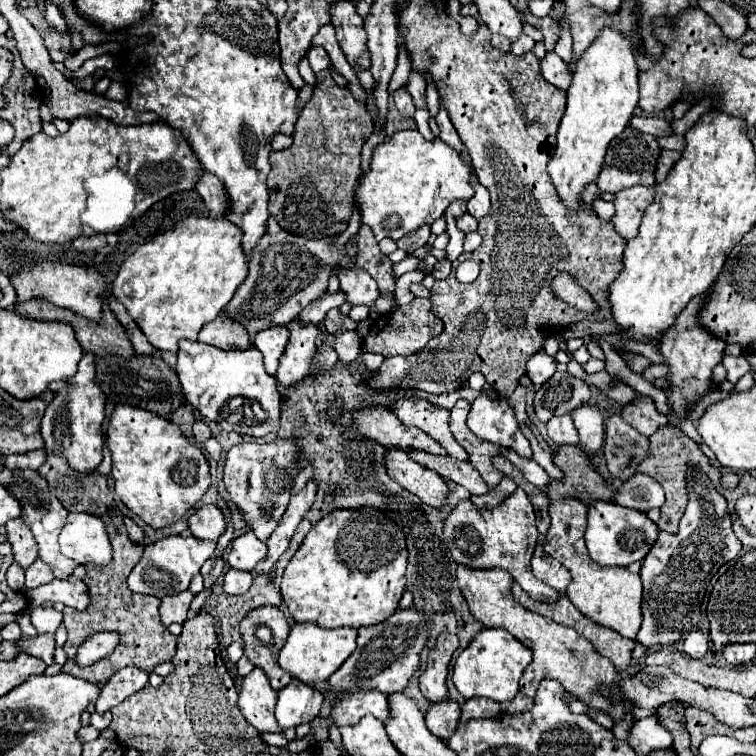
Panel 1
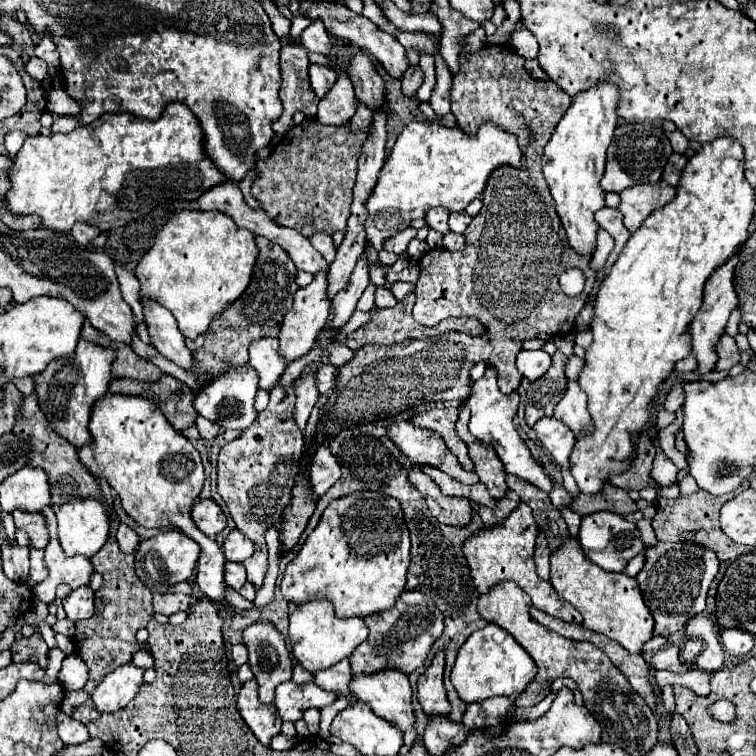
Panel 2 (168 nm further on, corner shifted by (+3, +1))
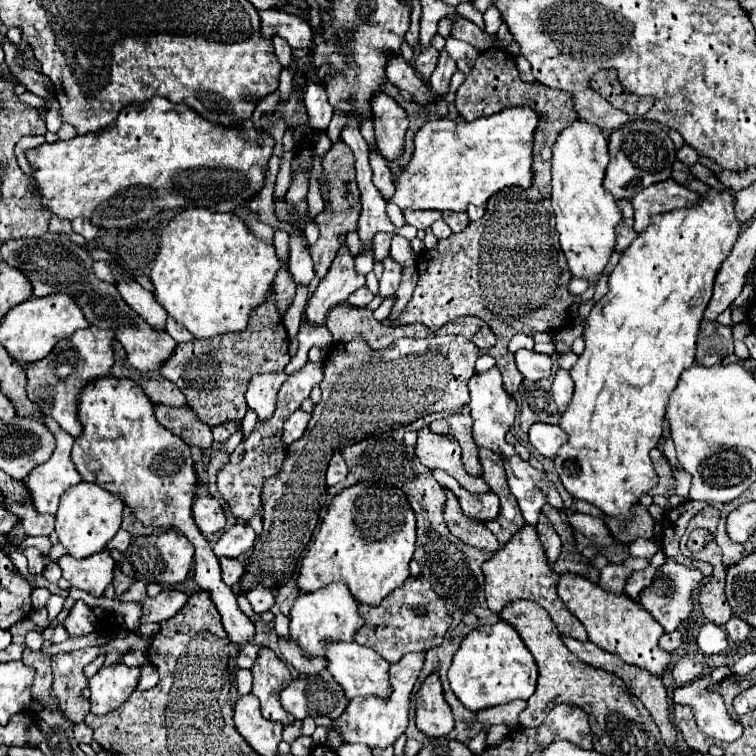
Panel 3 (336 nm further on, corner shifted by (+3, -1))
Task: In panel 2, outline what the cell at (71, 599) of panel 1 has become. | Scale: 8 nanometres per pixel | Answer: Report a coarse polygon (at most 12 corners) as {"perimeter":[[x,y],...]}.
{"perimeter":[[73,590],[63,600],[71,622],[93,616],[93,590]]}

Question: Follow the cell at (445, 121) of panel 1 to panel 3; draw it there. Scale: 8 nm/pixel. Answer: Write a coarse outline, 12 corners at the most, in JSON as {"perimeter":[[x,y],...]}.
{"perimeter":[[443,50],[433,76],[431,90],[439,98],[447,96],[455,70],[455,60]]}

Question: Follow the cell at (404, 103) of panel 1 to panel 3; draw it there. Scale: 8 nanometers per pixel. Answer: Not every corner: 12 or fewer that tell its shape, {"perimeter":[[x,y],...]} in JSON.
{"perimeter":[[435,48],[421,52],[413,68],[427,82],[437,66],[439,52]]}

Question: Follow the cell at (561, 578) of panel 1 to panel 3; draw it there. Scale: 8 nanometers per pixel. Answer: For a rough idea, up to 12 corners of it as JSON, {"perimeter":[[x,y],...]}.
{"perimeter":[[545,516],[537,532],[547,562],[553,564],[561,552],[561,540]]}

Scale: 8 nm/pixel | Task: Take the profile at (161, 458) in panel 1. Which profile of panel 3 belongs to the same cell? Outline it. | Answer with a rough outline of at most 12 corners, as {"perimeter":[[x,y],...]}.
{"perimeter":[[133,380],[79,394],[71,460],[143,526],[195,546],[229,638],[255,634],[191,514],[189,446]]}

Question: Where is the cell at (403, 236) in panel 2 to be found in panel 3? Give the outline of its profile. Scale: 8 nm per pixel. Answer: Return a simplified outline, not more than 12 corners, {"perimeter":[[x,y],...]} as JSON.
{"perimeter":[[391,232],[373,238],[375,262],[389,256]]}

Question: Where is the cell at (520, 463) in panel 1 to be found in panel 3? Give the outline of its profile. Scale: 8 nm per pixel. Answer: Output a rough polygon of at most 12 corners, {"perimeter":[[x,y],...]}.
{"perimeter":[[607,564],[599,574],[599,584],[607,592],[621,592],[627,566]]}

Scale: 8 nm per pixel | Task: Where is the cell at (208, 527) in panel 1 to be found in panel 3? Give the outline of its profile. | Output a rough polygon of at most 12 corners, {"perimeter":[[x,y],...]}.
{"perimeter":[[213,496],[193,500],[193,518],[205,536],[225,528]]}

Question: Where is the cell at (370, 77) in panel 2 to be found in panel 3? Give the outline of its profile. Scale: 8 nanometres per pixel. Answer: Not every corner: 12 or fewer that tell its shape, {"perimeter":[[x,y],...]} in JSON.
{"perimeter":[[385,92],[371,98],[375,142],[387,160],[401,156],[405,110]]}

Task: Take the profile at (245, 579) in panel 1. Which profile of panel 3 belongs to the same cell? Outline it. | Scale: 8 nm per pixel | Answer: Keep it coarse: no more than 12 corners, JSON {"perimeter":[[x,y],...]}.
{"perimeter":[[219,558],[223,582],[239,584],[245,566],[235,558]]}

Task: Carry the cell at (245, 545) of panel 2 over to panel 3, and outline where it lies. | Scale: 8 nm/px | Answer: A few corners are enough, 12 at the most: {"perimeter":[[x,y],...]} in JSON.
{"perimeter":[[235,524],[221,534],[213,552],[239,558],[253,548],[251,526]]}

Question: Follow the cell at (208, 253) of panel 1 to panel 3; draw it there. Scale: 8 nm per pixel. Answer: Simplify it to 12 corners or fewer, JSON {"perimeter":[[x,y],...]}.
{"perimeter":[[179,212],[151,268],[195,338],[243,330],[281,262],[235,214]]}

